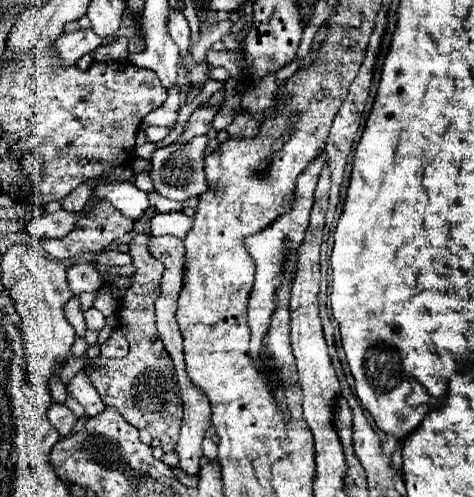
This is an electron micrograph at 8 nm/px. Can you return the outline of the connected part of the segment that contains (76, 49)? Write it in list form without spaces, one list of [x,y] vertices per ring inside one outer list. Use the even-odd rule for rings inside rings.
[[[78,29],[72,33],[64,33],[56,39],[58,57],[62,61],[78,61],[82,55],[94,51],[98,45],[102,45],[102,39],[92,29]]]

